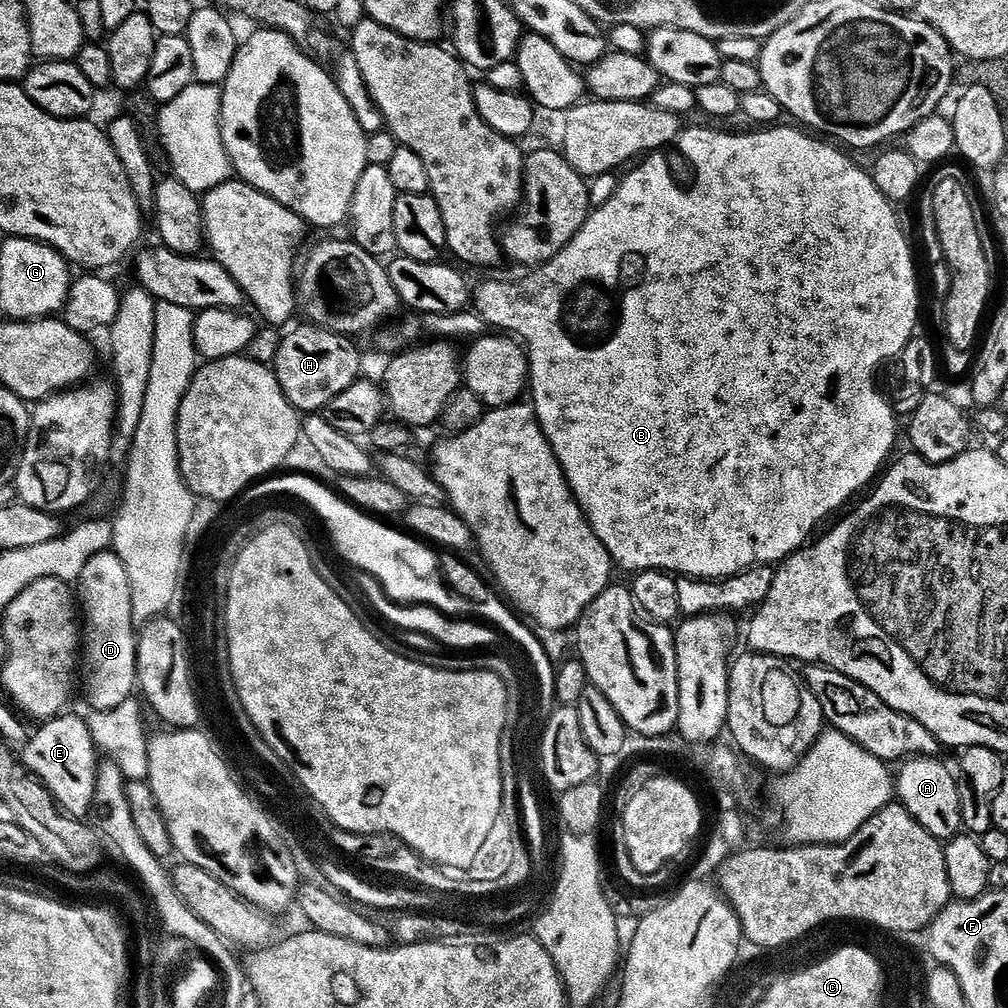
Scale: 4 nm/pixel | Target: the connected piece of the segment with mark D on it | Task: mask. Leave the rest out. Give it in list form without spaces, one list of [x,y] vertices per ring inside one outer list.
[[[112,550],[94,554],[94,558],[82,566],[78,587],[78,608],[82,613],[82,668],[88,671],[89,709],[114,710],[114,706],[122,706],[122,702],[133,699],[132,690],[134,692],[138,686],[138,630],[134,625],[132,591],[124,563]]]

